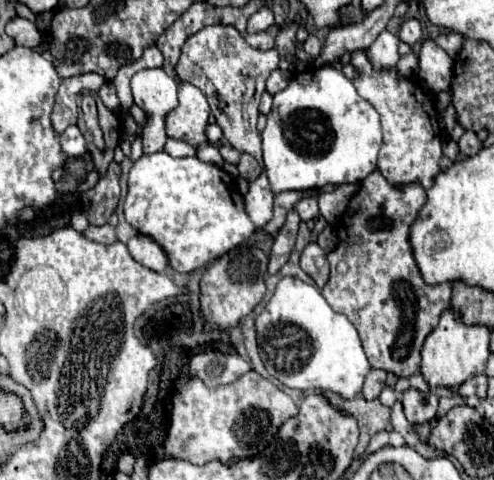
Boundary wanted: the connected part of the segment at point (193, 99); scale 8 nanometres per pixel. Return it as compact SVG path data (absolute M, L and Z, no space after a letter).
M180 83L178 89L178 109L168 115L166 131L168 137L186 141L192 147L204 145L206 139L206 127L210 117L210 105L202 91L190 83Z

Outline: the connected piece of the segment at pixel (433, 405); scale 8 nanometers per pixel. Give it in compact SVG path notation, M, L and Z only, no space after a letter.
M408 389L402 395L404 413L410 423L430 423L438 417L438 395L428 391L420 393L416 389Z

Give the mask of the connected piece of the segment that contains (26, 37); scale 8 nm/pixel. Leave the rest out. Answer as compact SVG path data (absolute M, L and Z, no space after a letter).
M22 17L8 23L8 35L16 41L16 45L24 45L30 49L36 49L42 43L42 37L40 37L36 25L22 19Z

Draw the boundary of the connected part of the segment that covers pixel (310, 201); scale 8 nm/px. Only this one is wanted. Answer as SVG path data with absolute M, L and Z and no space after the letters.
M302 197L294 205L294 209L298 211L298 215L300 215L302 221L310 221L310 219L318 217L318 201L316 201L316 197Z

